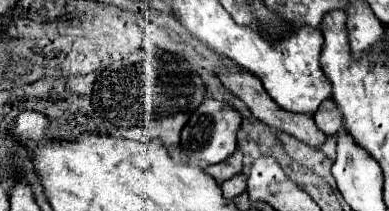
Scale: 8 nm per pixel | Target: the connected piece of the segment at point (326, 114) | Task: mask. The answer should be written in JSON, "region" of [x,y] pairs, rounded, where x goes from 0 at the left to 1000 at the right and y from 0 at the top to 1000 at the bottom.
{"region":[[[838,469],[817,507],[817,526],[807,536],[807,573],[812,573],[817,611],[848,649],[874,611],[874,555],[864,555],[864,498],[853,469]]]}

